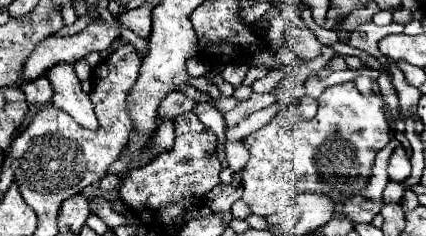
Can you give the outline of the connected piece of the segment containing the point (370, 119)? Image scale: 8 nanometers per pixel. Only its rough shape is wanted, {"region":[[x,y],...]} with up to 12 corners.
{"region":[[330,86],[248,134],[242,200],[348,202],[390,142],[384,102]]}

